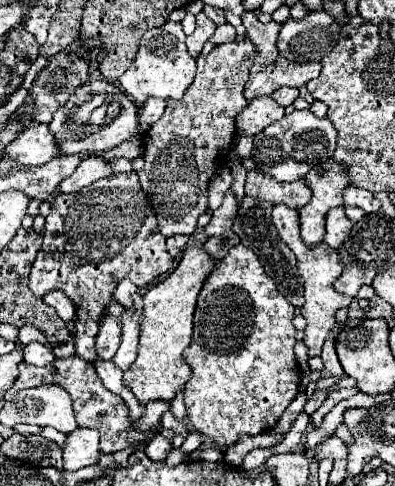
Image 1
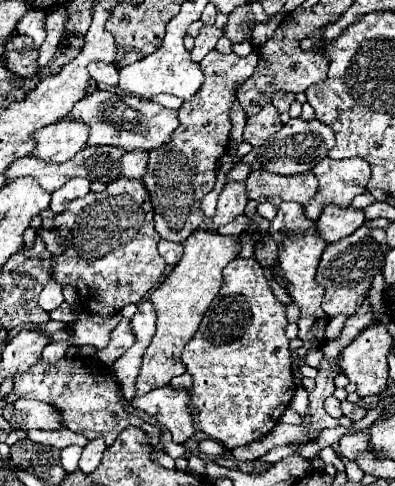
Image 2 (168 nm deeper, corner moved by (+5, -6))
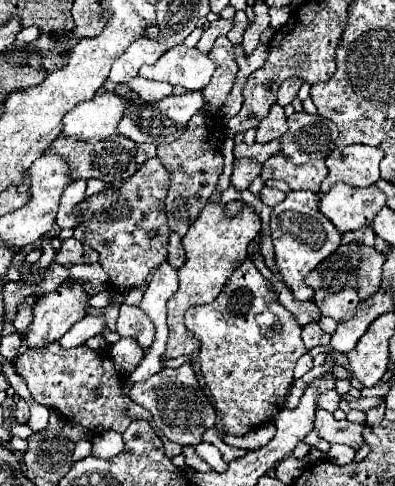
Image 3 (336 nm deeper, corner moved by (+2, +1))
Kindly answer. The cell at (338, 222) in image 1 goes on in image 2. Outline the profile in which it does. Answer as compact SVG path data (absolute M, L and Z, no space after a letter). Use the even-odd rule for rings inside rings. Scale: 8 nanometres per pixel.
M334 204L326 206L320 220L316 222L320 238L326 244L338 242L340 238L350 236L356 228L364 224L364 212L352 208L338 208Z

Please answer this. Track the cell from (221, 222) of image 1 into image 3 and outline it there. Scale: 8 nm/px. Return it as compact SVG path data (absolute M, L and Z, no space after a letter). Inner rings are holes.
M235 159L235 169L233 169L231 185L237 191L245 191L249 187L249 183L257 175L261 175L261 169L263 169L263 165L259 161L253 161L253 159Z

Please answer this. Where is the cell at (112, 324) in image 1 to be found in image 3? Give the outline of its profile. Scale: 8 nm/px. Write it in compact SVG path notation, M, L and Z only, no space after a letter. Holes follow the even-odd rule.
M121 305L117 319L117 333L121 337L133 337L143 349L147 349L147 345L151 345L155 337L155 325L141 311L141 307Z

